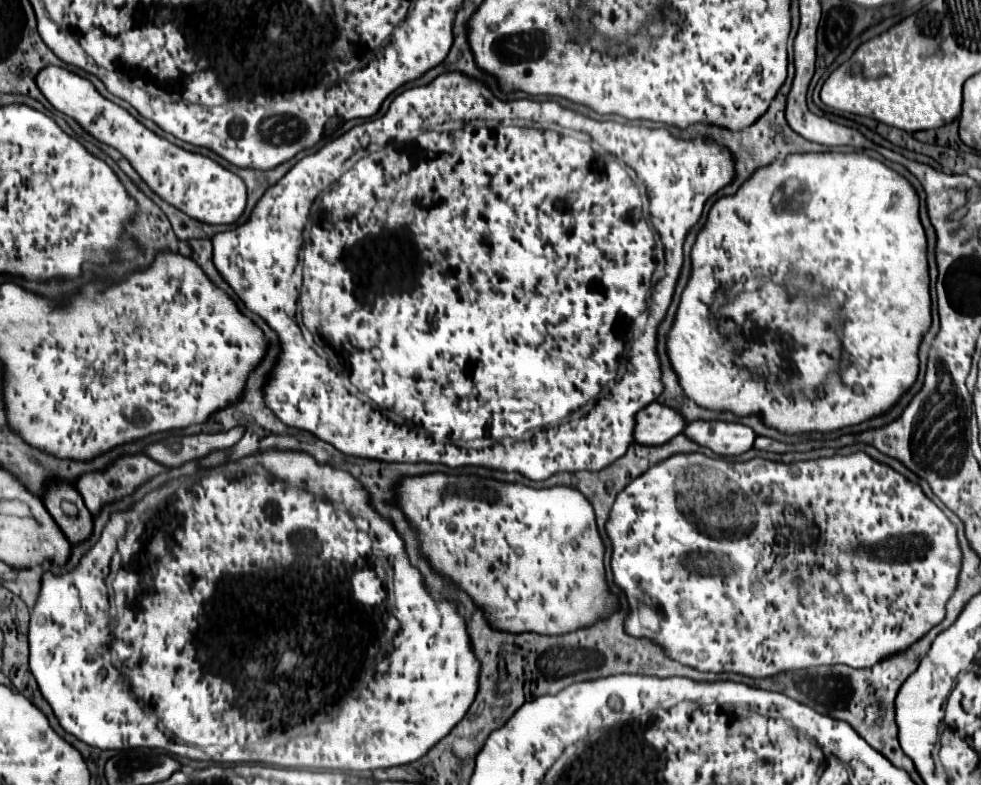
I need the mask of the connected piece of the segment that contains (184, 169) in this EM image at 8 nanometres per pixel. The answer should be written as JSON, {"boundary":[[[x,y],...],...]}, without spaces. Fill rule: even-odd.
{"boundary":[[[48,65],[40,69],[40,73],[36,75],[36,83],[44,97],[58,111],[76,119],[98,141],[118,149],[132,163],[132,167],[144,177],[148,187],[176,209],[184,211],[192,219],[212,225],[230,225],[242,217],[246,209],[248,189],[238,175],[224,169],[220,163],[212,161],[206,155],[186,151],[164,137],[158,137],[156,133],[146,129],[140,121],[136,121],[126,109],[102,97],[88,79],[64,67]]]}

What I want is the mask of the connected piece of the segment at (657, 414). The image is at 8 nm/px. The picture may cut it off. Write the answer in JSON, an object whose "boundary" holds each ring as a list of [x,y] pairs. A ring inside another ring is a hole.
{"boundary":[[[658,401],[650,403],[642,413],[638,413],[636,441],[644,445],[662,445],[686,429],[686,417]]]}

